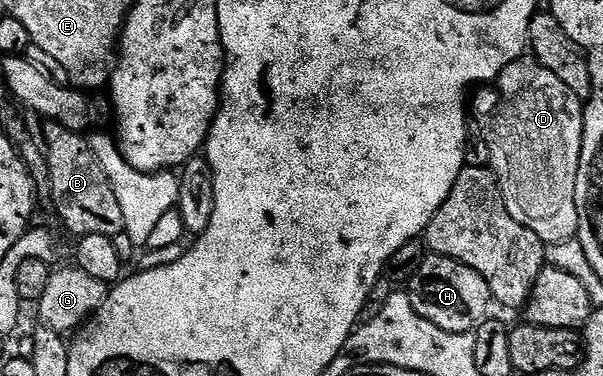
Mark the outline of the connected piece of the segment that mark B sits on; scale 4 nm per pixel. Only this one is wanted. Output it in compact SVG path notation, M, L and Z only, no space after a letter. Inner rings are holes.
M48 122L46 126L43 135L41 131L41 139L45 144L49 165L49 199L50 202L55 202L55 211L63 218L64 225L75 237L93 233L122 236L125 216L121 213L121 204L117 201L117 193L113 193L113 185L109 185L109 177L105 177L105 169L101 169L99 156L91 148L90 142L80 132L60 123Z

